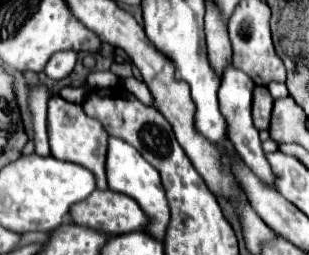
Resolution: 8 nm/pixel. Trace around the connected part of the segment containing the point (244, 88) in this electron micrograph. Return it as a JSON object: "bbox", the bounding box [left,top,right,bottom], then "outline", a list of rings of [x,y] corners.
{"bbox":[219,66,273,186],"outline":[[[229,66],[229,68],[225,70],[223,80],[221,80],[221,86],[219,86],[219,110],[221,110],[221,114],[223,114],[225,122],[227,122],[227,138],[229,138],[229,142],[233,144],[233,148],[241,154],[241,158],[245,160],[245,164],[247,164],[259,178],[263,178],[267,184],[273,186],[273,174],[271,174],[271,170],[269,170],[269,162],[265,162],[265,152],[263,152],[263,148],[261,148],[259,132],[257,132],[257,128],[253,126],[253,120],[251,120],[251,96],[253,96],[253,86],[255,86],[253,80],[251,80],[245,72]]]}

